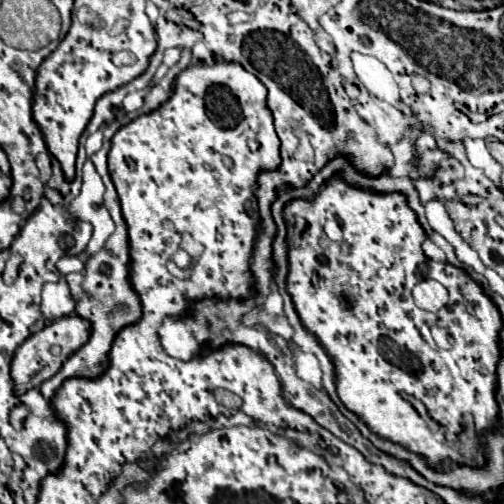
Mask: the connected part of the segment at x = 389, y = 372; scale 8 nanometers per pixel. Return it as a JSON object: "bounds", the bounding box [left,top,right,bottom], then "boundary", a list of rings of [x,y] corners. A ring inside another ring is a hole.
{"bounds":[288,177,502,467],"boundary":[[[334,177],[332,181],[328,181],[328,183],[320,189],[320,193],[316,195],[316,199],[312,199],[312,201],[304,201],[304,199],[292,201],[292,205],[288,205],[288,213],[292,213],[294,217],[302,217],[302,219],[306,221],[306,227],[302,229],[300,239],[290,239],[290,241],[288,241],[288,245],[290,245],[288,293],[292,295],[292,301],[294,301],[294,305],[296,305],[296,311],[298,311],[300,319],[302,319],[304,327],[320,339],[320,343],[324,345],[324,349],[328,351],[328,355],[330,355],[332,361],[334,361],[334,367],[336,367],[336,389],[338,389],[338,395],[340,395],[340,399],[344,401],[344,405],[346,405],[350,411],[354,411],[356,415],[360,415],[378,435],[382,435],[382,437],[386,437],[386,439],[390,439],[390,441],[394,441],[394,443],[402,443],[402,445],[406,445],[408,449],[412,449],[412,451],[424,455],[432,467],[442,467],[444,459],[452,459],[452,461],[462,463],[462,455],[460,455],[456,449],[448,447],[448,441],[454,441],[454,439],[456,439],[456,433],[462,431],[462,415],[464,415],[464,413],[470,413],[470,415],[474,417],[474,425],[476,425],[476,431],[478,431],[480,437],[484,435],[484,431],[488,431],[490,427],[494,427],[494,425],[498,423],[498,405],[496,405],[496,399],[494,399],[494,391],[496,391],[496,363],[498,363],[498,359],[500,359],[498,331],[500,331],[500,327],[502,327],[502,321],[500,321],[500,313],[498,313],[496,305],[486,297],[482,287],[470,276],[467,281],[460,281],[460,273],[462,273],[460,269],[454,269],[454,267],[450,267],[448,263],[446,263],[446,265],[440,265],[440,263],[434,263],[434,261],[426,259],[426,255],[424,255],[422,249],[420,249],[420,245],[422,245],[422,241],[426,239],[426,235],[424,235],[424,231],[422,231],[422,227],[420,227],[420,223],[418,223],[418,219],[416,219],[416,213],[408,207],[406,197],[404,197],[402,193],[372,193],[372,191],[360,191],[360,189],[354,189],[354,187],[346,185],[340,177]],[[328,221],[334,221],[334,223],[340,225],[340,229],[342,229],[342,241],[346,241],[346,243],[352,247],[352,253],[350,253],[350,255],[342,255],[342,253],[340,253],[342,241],[332,241],[332,239],[324,233],[324,225],[326,225]],[[420,279],[436,279],[436,281],[440,281],[440,283],[448,289],[449,301],[444,309],[432,313],[422,311],[422,309],[418,309],[418,307],[412,303],[412,293],[410,293],[410,291],[412,291],[412,287],[414,287]],[[459,302],[470,303],[470,305],[472,305],[472,313],[468,313],[466,303]],[[434,325],[448,329],[448,341],[450,341],[450,345],[452,345],[450,349],[440,349],[440,347],[434,343],[432,333],[430,333],[430,329],[432,329]],[[410,399],[418,399],[420,403],[424,403],[428,415],[430,415],[436,423],[440,423],[440,431],[430,431],[428,423],[418,415],[418,411],[414,409],[414,405],[410,403]]]}

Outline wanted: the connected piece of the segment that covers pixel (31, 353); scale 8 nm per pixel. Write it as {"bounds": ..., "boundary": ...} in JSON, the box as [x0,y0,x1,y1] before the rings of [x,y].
{"bounds":[10,317,90,395],"boundary":[[[62,317],[50,325],[46,325],[42,331],[32,333],[14,353],[12,365],[10,365],[10,377],[14,381],[14,393],[24,395],[26,391],[34,389],[42,381],[50,379],[62,363],[78,349],[82,347],[90,337],[90,323],[82,317]]]}

